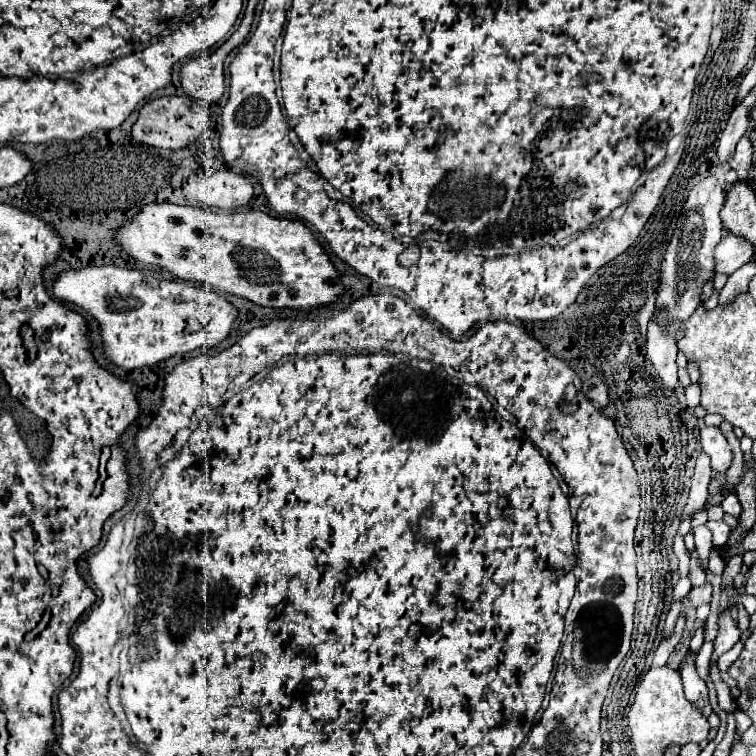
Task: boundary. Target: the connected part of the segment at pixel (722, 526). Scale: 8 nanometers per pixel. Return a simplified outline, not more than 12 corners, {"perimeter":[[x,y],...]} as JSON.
{"perimeter":[[708,521],[712,543],[722,547],[730,535],[724,521]]}

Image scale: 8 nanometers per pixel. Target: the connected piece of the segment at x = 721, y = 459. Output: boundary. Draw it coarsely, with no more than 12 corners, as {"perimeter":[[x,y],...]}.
{"perimeter":[[702,427],[700,441],[720,473],[732,463],[728,441],[720,427]]}

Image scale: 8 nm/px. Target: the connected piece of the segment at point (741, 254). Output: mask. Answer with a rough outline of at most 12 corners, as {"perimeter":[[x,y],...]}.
{"perimeter":[[724,231],[714,249],[716,271],[730,275],[750,263],[754,249]]}

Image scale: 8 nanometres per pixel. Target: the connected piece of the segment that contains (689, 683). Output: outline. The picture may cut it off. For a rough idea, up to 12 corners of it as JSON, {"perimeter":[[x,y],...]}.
{"perimeter":[[688,653],[680,667],[686,699],[708,717],[706,681],[696,671],[696,655]]}

